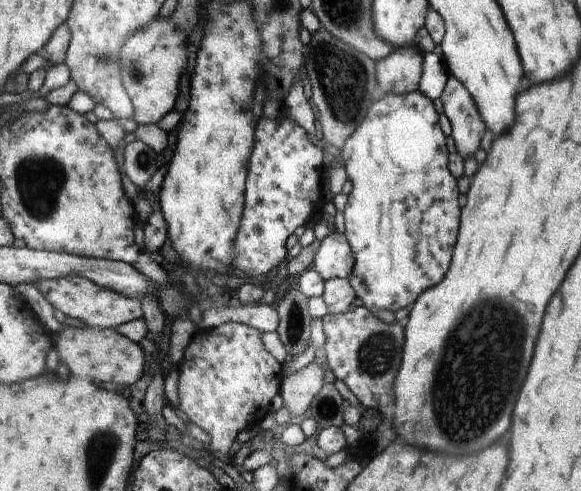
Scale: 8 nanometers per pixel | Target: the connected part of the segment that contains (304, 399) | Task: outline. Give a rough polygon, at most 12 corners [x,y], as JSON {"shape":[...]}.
{"shape":[[322,363],[284,376],[280,394],[293,420],[303,418],[325,383]]}

